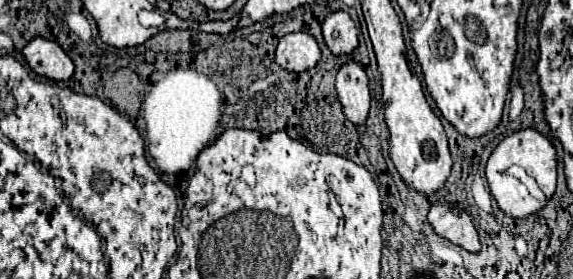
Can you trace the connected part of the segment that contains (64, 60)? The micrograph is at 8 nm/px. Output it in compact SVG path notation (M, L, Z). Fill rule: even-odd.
M36 37L24 47L24 57L30 69L38 75L44 75L54 81L68 81L74 73L72 59L64 53L64 49L48 39Z

